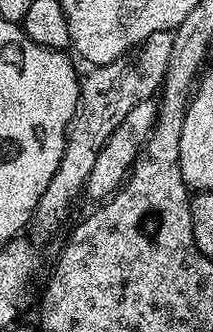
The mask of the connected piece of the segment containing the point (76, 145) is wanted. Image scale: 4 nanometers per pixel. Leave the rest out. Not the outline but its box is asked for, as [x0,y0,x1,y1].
[34,30,172,229]

